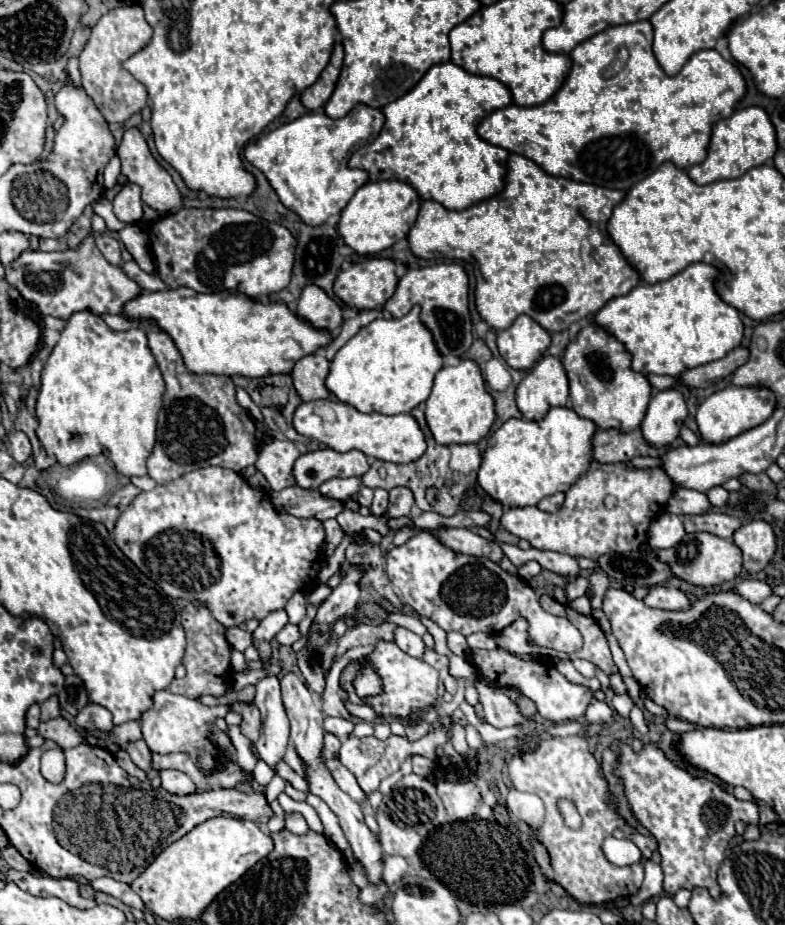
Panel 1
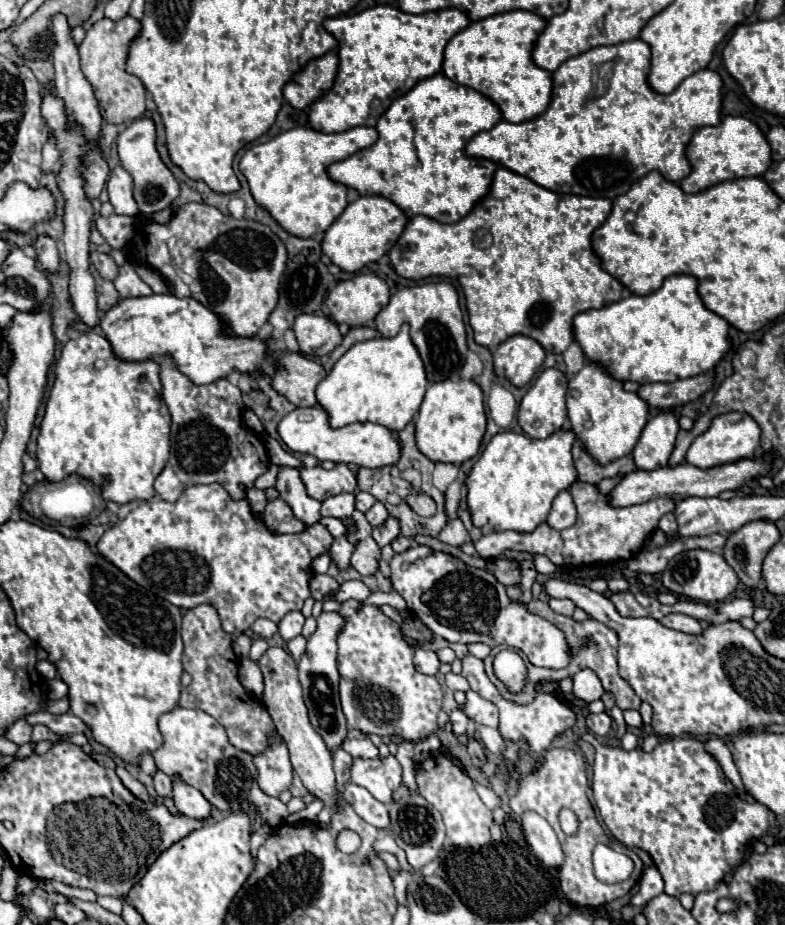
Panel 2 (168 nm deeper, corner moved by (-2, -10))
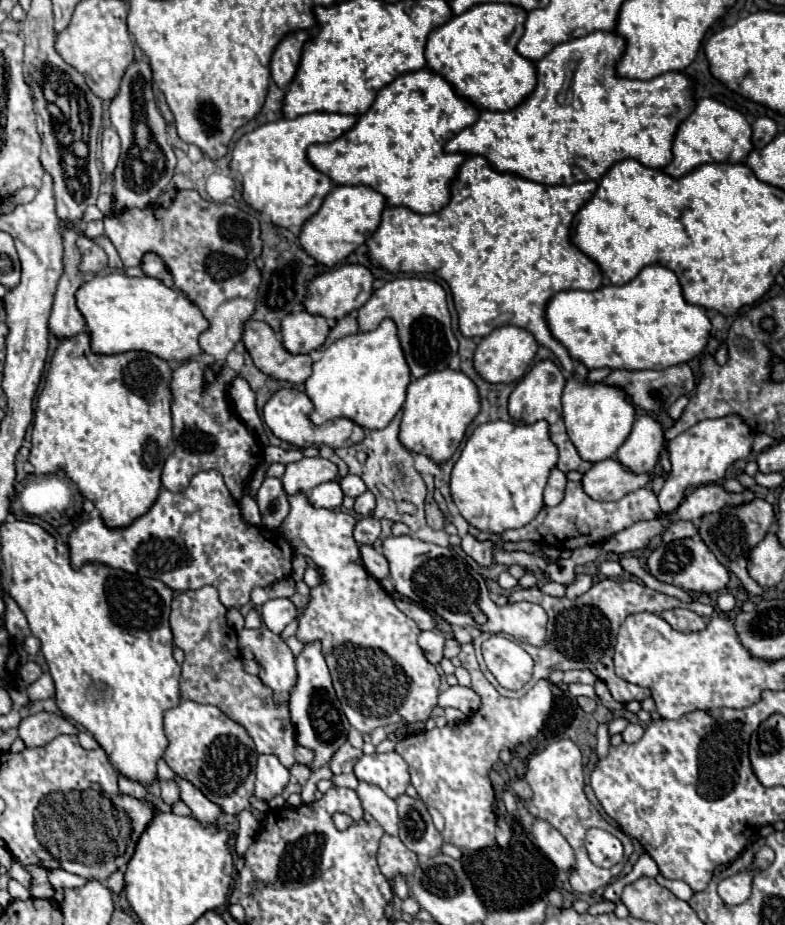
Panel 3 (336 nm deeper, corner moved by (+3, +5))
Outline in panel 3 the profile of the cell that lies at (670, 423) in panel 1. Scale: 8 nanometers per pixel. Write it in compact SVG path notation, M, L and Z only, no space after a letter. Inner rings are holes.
M639 415L633 431L617 451L617 461L631 473L653 473L665 445L663 429L651 415Z

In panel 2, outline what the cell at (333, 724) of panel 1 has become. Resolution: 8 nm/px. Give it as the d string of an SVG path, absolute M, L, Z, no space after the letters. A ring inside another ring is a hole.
M346 738L346 740L342 742L342 748L344 748L350 756L366 756L366 758L376 758L376 756L378 756L378 748L376 748L370 740Z

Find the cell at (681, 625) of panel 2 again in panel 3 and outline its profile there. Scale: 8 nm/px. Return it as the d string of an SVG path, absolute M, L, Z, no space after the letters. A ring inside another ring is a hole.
M671 609L661 613L661 617L675 629L681 633L695 633L695 631L703 631L707 627L705 619L699 617L697 613L689 611L689 609Z

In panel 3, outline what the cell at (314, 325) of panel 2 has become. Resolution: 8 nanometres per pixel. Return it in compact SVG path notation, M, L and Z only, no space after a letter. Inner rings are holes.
M307 311L291 313L281 323L283 347L293 355L305 355L319 349L329 335L329 325L325 317L311 315Z

